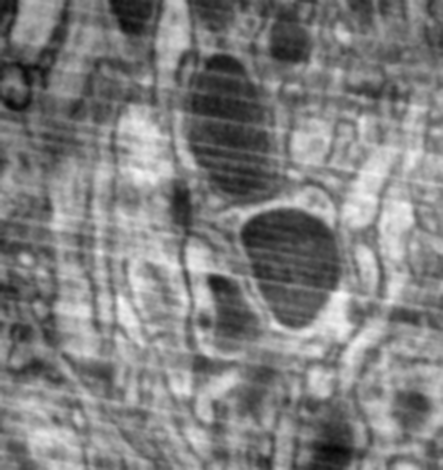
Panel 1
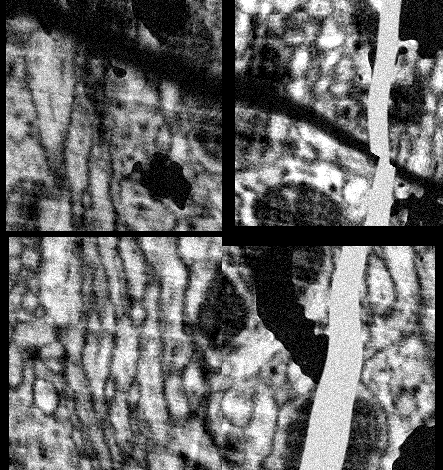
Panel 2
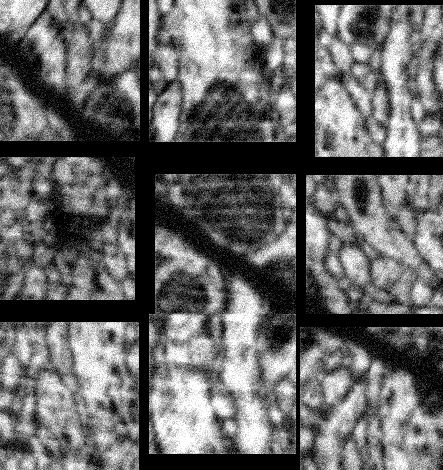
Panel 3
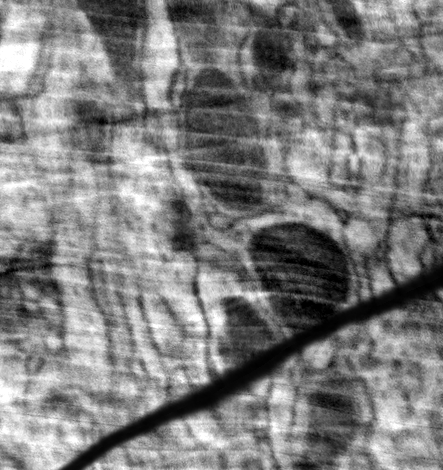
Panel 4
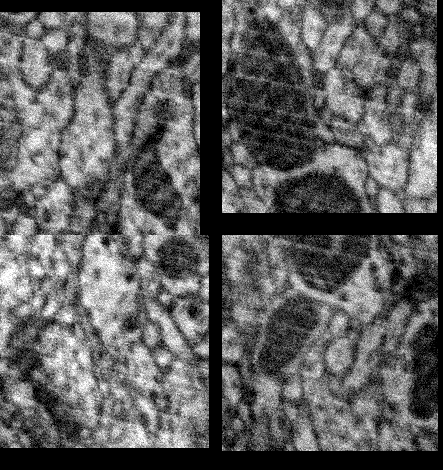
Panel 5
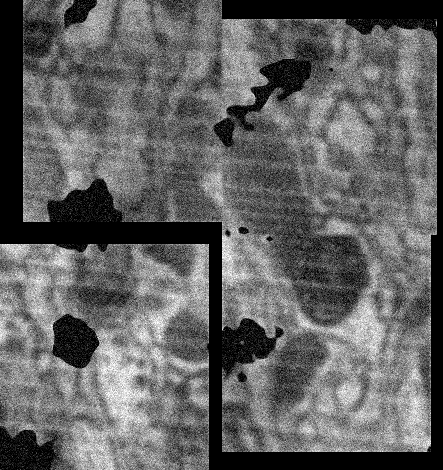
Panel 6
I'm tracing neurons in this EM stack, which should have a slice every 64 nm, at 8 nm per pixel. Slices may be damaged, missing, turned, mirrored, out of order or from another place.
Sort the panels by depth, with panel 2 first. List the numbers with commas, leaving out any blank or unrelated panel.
2, 4, 1, 5, 6, 3

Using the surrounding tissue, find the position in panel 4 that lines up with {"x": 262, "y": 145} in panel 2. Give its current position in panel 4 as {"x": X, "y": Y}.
{"x": 258, "y": 195}

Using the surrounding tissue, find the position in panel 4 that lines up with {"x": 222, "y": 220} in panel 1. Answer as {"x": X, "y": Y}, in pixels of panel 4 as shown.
{"x": 227, "y": 239}

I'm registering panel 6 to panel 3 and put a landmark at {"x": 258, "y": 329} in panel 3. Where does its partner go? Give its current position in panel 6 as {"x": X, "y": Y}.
{"x": 274, "y": 371}

